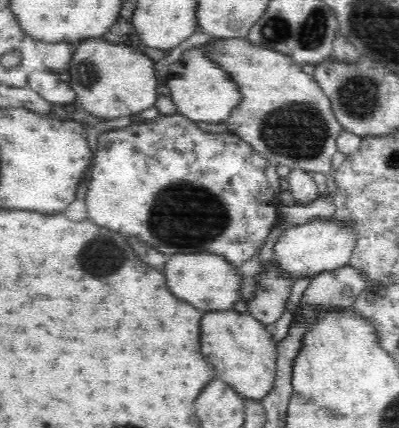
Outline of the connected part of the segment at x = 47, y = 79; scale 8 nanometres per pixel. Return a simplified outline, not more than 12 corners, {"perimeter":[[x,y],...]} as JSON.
{"perimeter":[[36,70],[27,82],[44,100],[68,105],[75,94],[57,73]]}

